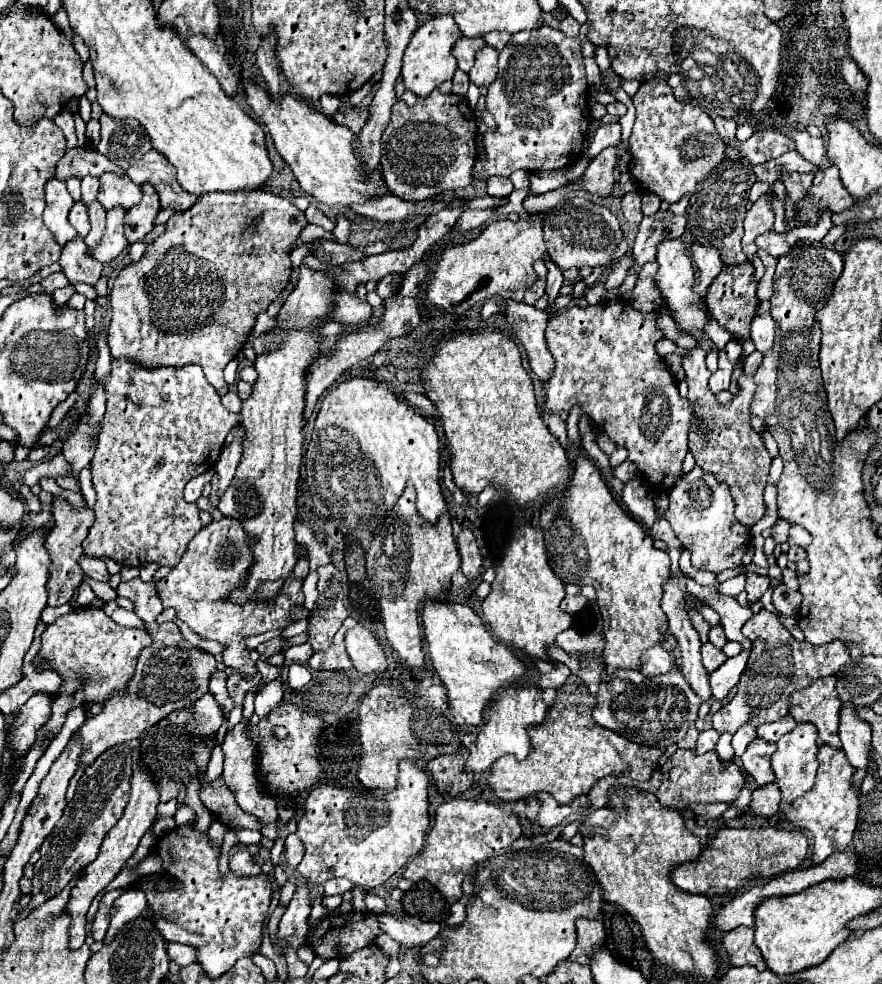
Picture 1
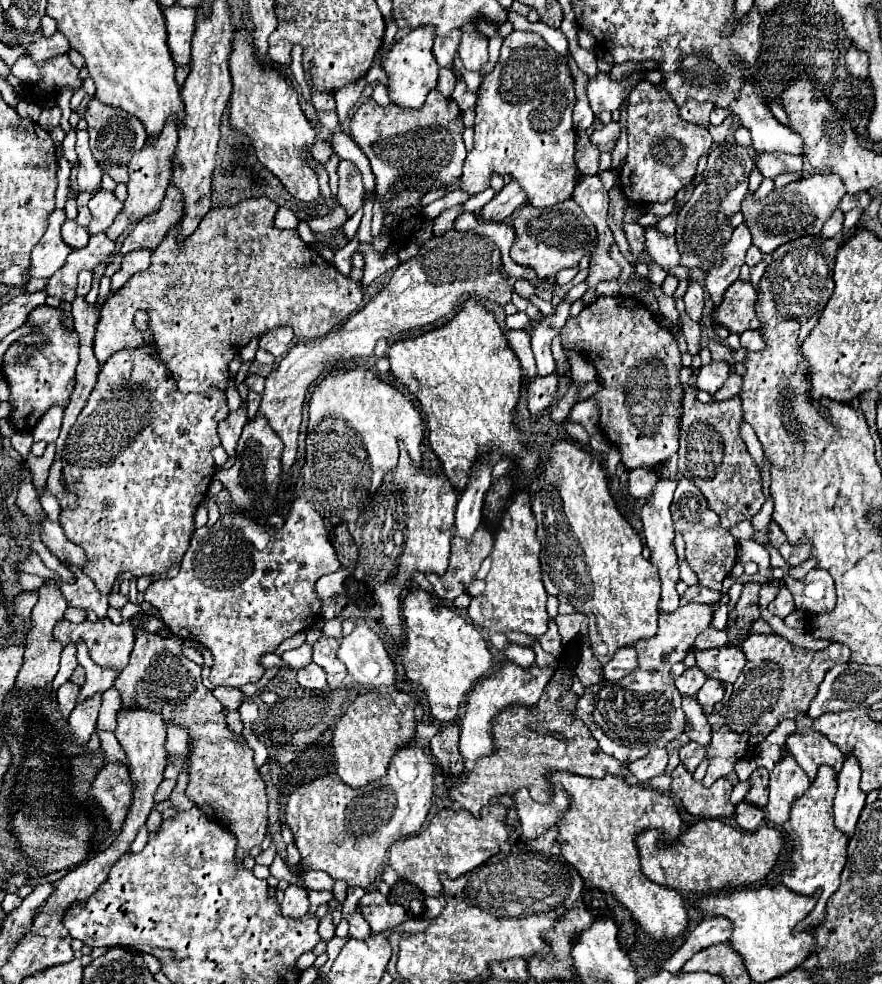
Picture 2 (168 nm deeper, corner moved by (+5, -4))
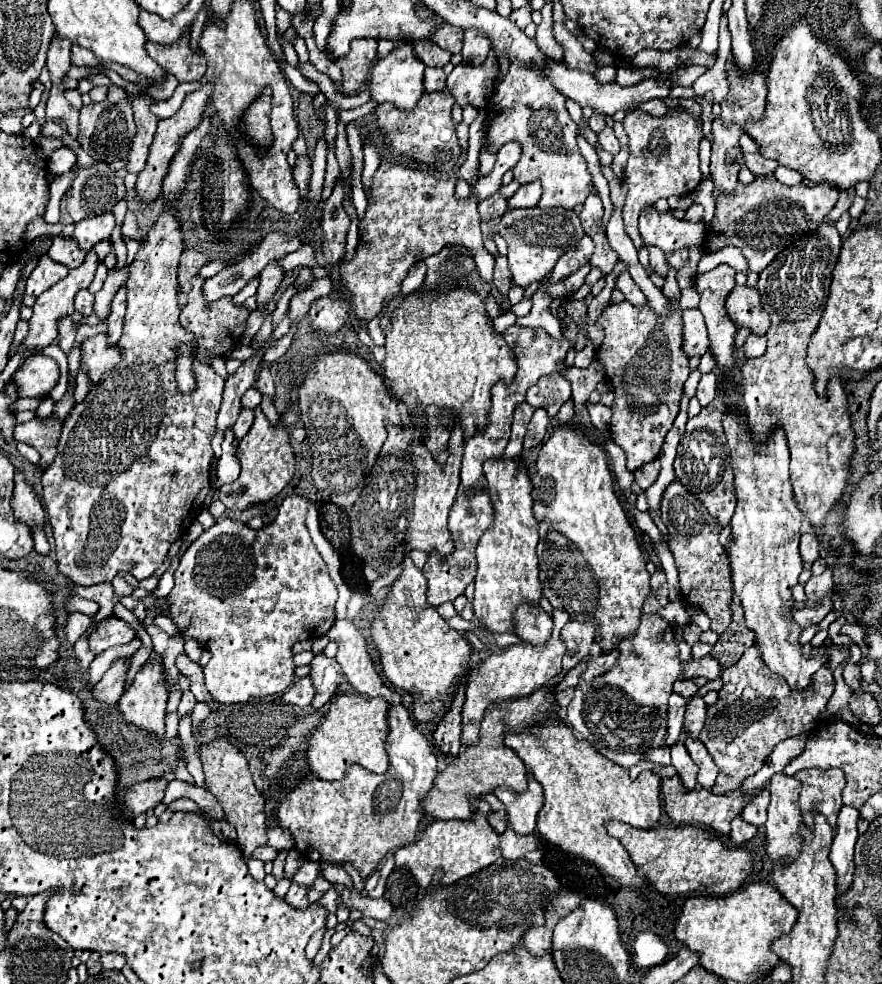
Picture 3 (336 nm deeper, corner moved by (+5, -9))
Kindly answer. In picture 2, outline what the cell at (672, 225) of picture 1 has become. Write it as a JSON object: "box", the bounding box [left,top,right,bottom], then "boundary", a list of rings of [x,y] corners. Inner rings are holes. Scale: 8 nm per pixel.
{"box":[654,214,676,236],"boundary":[[[670,214],[670,216],[666,216],[666,218],[660,218],[660,220],[654,224],[654,228],[660,230],[660,232],[664,232],[664,234],[668,234],[668,236],[674,236],[674,224],[676,224],[676,216]]]}

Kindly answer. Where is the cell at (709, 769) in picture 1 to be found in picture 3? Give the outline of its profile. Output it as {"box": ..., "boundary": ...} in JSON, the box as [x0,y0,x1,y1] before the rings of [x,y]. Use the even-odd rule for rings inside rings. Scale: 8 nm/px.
{"box":[660,777,746,835],"boundary":[[[664,777],[660,781],[660,789],[662,789],[662,799],[664,799],[664,811],[668,813],[668,817],[674,823],[698,823],[698,825],[706,825],[712,831],[720,833],[720,835],[728,835],[730,833],[730,823],[734,817],[738,817],[742,813],[742,809],[746,807],[746,801],[742,797],[728,797],[728,795],[714,795],[710,789],[694,789],[694,791],[684,791],[682,783],[676,777]]]}

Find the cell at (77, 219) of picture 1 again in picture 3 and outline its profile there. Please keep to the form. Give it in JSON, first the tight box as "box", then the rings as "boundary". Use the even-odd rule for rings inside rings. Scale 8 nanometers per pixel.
{"box":[46,237,86,269],"boundary":[[[54,237],[52,247],[48,249],[46,255],[52,261],[56,261],[56,263],[66,265],[68,269],[74,269],[74,267],[80,267],[82,265],[82,261],[86,257],[86,251],[80,251],[80,247],[76,247],[76,243],[72,243],[72,237],[70,239]]]}

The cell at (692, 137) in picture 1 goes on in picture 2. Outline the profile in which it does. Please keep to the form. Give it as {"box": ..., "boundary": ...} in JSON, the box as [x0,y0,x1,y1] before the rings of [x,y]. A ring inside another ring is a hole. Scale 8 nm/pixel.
{"box":[620,80,712,206],"boundary":[[[642,80],[636,84],[636,88],[632,88],[628,106],[628,156],[620,170],[620,186],[630,202],[644,206],[650,202],[668,202],[670,198],[674,198],[680,188],[688,186],[694,180],[696,164],[700,156],[706,154],[710,148],[712,148],[710,132],[698,124],[682,120],[678,106],[674,104],[672,96],[662,84]]]}

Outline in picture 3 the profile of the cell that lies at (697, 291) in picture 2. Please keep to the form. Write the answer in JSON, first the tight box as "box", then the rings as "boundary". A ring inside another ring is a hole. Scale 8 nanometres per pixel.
{"box":[684,309,708,357],"boundary":[[[688,309],[684,317],[684,353],[688,357],[702,357],[708,351],[708,335],[704,317],[698,309]]]}

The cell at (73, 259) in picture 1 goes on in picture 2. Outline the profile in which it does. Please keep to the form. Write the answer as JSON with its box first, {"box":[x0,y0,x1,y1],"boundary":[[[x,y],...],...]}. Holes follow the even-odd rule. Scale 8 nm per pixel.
{"box":[76,270,92,296],"boundary":[[[82,270],[82,272],[78,274],[78,288],[76,288],[76,294],[78,294],[78,296],[86,296],[88,290],[90,290],[90,286],[92,286],[92,272]]]}

